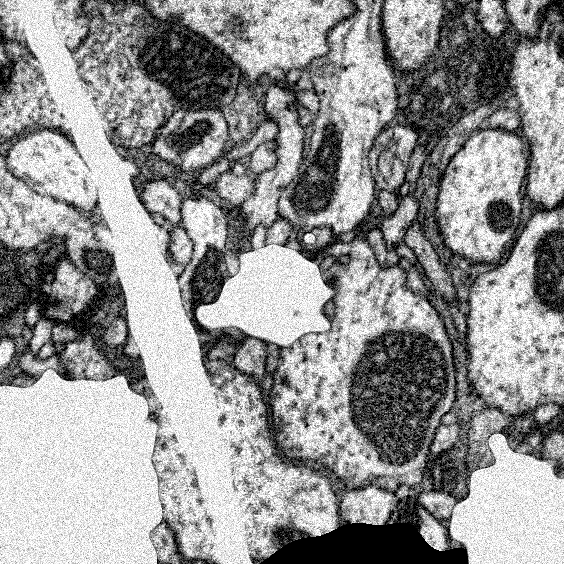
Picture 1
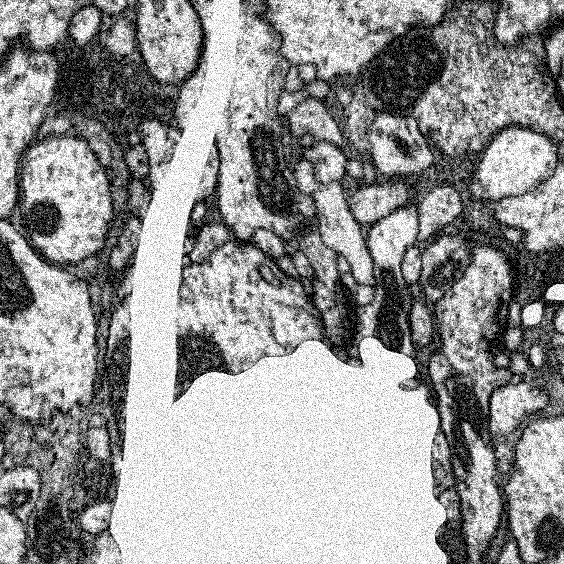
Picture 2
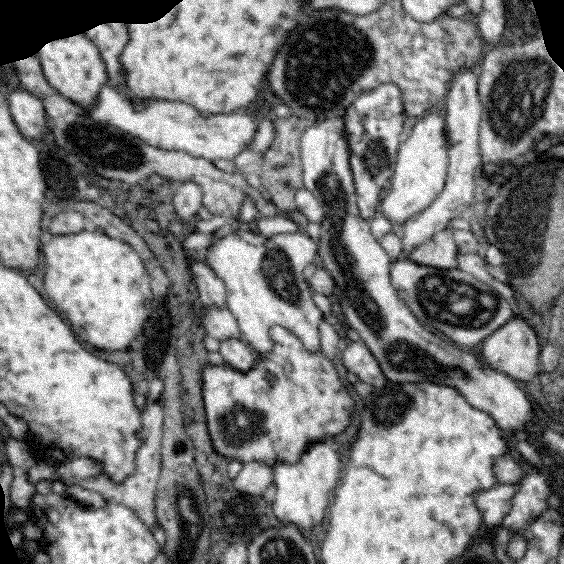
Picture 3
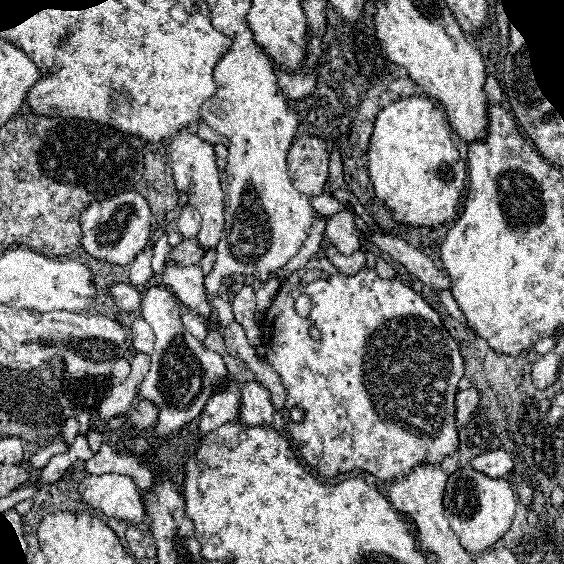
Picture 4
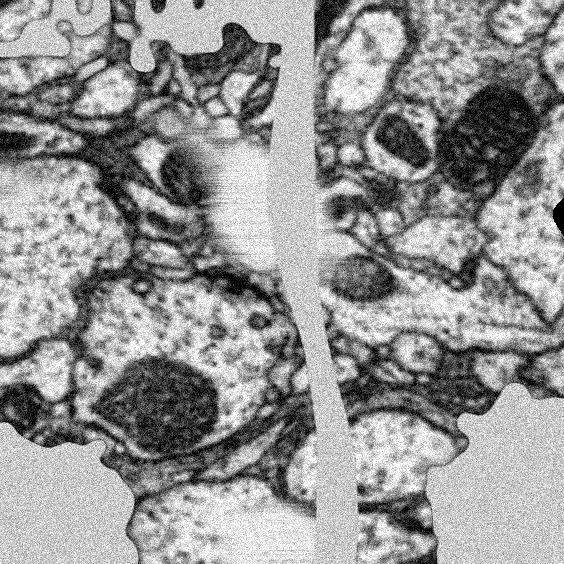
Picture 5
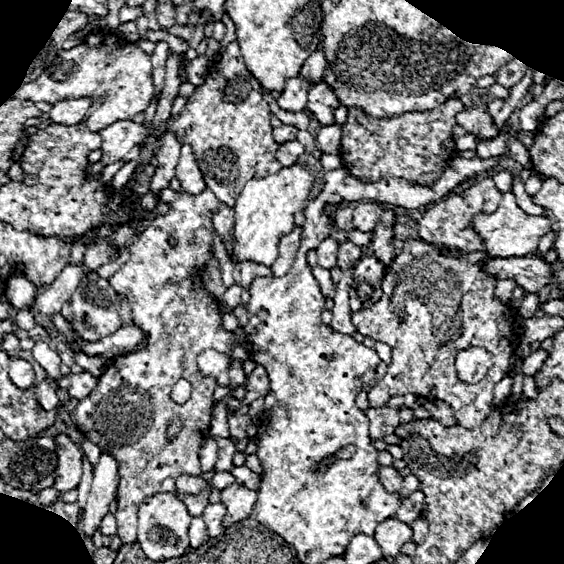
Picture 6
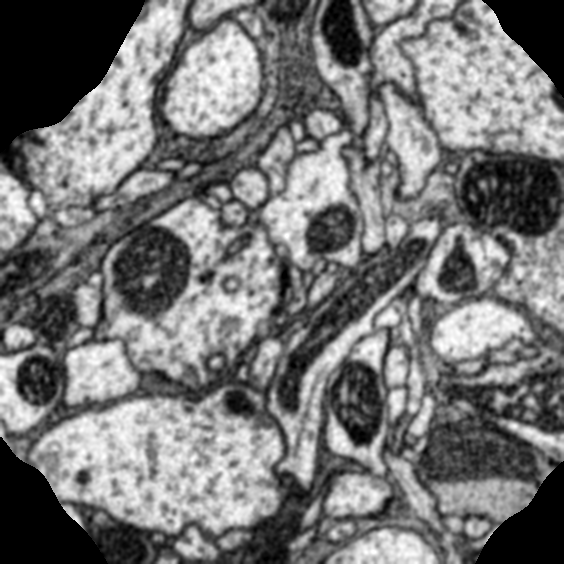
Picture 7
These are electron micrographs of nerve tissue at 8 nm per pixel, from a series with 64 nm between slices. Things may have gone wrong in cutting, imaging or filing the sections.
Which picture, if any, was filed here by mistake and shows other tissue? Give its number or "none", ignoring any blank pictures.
6

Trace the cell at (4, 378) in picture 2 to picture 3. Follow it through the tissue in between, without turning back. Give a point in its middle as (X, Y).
(75, 404)

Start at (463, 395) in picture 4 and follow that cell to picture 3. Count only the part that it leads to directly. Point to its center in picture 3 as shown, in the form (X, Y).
(257, 476)

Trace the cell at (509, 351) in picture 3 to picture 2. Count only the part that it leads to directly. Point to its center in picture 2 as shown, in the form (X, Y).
(510, 403)

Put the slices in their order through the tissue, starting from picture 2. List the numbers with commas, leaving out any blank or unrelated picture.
2, 1, 4, 5, 7, 3

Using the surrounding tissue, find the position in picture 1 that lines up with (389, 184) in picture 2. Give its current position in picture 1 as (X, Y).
(206, 168)

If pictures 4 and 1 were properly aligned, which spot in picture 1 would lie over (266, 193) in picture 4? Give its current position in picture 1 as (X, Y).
(341, 164)

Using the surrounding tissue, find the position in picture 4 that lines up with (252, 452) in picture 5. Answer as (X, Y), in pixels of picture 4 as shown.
(420, 264)

